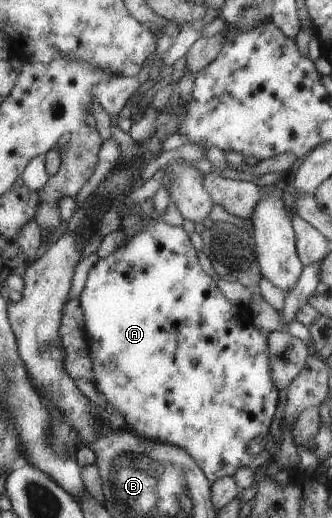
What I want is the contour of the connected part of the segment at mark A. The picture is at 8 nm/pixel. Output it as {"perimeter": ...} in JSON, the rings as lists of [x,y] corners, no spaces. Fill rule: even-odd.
{"perimeter":[[[160,219],[150,220],[142,230],[130,239],[126,239],[125,243],[119,246],[115,253],[99,259],[94,264],[88,275],[81,299],[87,316],[87,333],[97,376],[96,387],[98,391],[105,395],[109,403],[108,410],[112,408],[112,412],[120,412],[124,416],[127,429],[135,435],[168,443],[189,452],[189,455],[197,461],[197,465],[202,469],[202,472],[205,472],[205,475],[209,477],[210,482],[214,482],[225,476],[233,476],[242,466],[251,468],[255,472],[272,459],[272,453],[268,451],[252,456],[252,454],[248,454],[246,446],[248,446],[248,440],[268,434],[270,424],[272,424],[274,414],[276,414],[276,406],[278,406],[278,390],[276,390],[276,385],[271,377],[268,346],[268,335],[270,333],[264,331],[264,340],[262,340],[261,330],[252,326],[250,322],[246,326],[244,306],[232,303],[232,312],[230,312],[230,300],[218,288],[212,277],[202,270],[202,266],[198,264],[194,247],[191,238],[182,229],[182,226],[173,226]]]}

